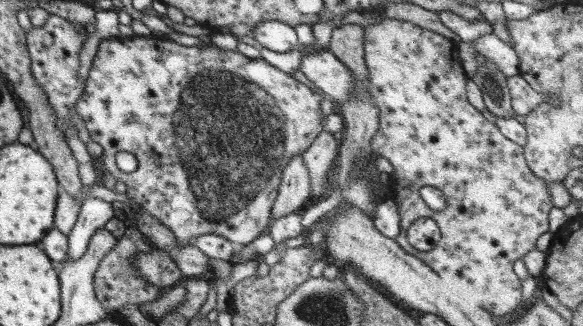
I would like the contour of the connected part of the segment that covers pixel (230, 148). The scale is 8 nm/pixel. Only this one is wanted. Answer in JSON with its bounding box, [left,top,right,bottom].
[76,36,324,248]

